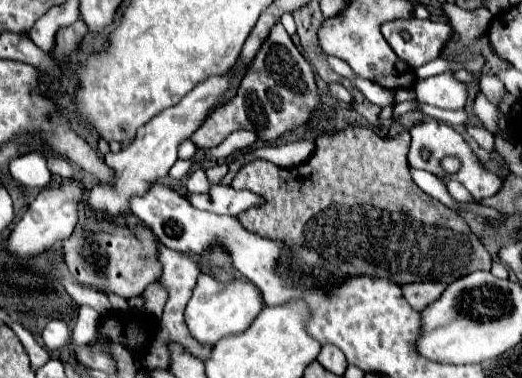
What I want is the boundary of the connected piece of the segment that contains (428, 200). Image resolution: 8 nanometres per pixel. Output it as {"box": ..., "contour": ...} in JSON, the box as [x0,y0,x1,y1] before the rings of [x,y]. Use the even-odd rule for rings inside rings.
{"box":[233,126,491,286],"contour":[[[349,126],[333,136],[319,136],[319,140],[315,142],[315,152],[311,154],[311,158],[295,168],[281,168],[275,166],[269,160],[253,160],[249,164],[243,164],[239,168],[239,176],[233,178],[233,188],[247,188],[251,192],[261,194],[267,202],[259,208],[249,208],[247,212],[241,214],[241,224],[243,228],[269,236],[269,238],[277,238],[277,240],[285,240],[285,244],[291,248],[291,262],[297,266],[293,274],[295,282],[299,282],[301,286],[333,286],[335,282],[347,278],[347,276],[377,276],[377,278],[387,278],[391,282],[397,282],[399,286],[403,284],[411,284],[411,282],[445,282],[451,284],[459,278],[463,278],[465,274],[471,274],[475,270],[491,270],[491,258],[487,254],[487,250],[483,248],[483,244],[479,242],[479,238],[471,232],[471,228],[463,222],[463,218],[459,218],[459,214],[455,214],[453,210],[449,210],[445,204],[441,204],[439,200],[431,198],[429,194],[425,194],[413,180],[409,174],[409,162],[407,162],[407,150],[409,150],[409,132],[403,130],[393,138],[381,138],[373,132],[373,128],[369,126]]]}

